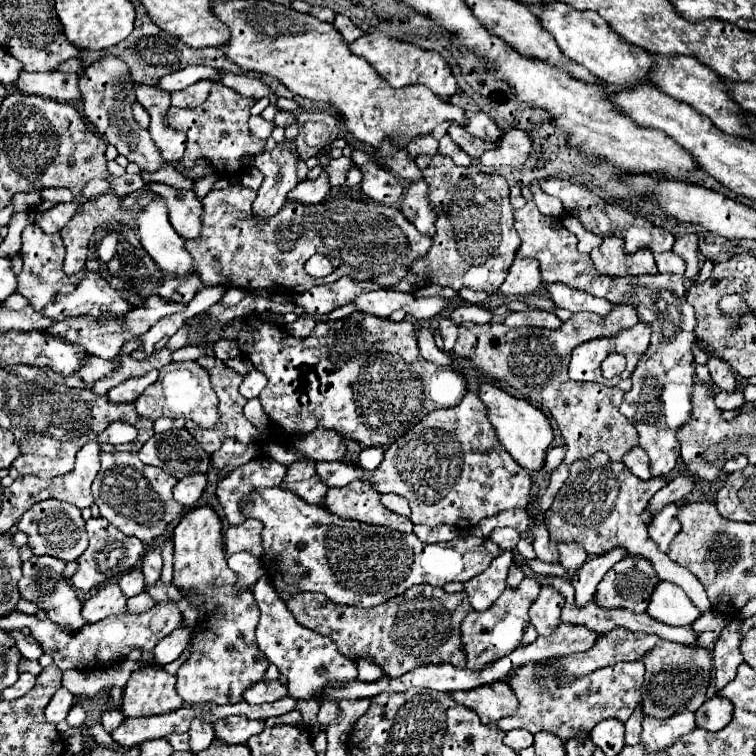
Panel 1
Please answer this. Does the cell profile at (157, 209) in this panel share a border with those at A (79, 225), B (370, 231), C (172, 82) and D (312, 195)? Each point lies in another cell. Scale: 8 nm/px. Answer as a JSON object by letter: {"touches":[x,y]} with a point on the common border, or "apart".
{"A":{"touches":[142,209]},"B":{"touches":[191,255]},"C":"apart","D":"apart"}

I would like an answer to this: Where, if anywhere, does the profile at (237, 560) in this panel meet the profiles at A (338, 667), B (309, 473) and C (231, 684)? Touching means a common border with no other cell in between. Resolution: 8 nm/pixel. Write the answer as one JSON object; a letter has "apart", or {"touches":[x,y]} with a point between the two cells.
{"A":{"touches":[256,581]},"B":"apart","C":{"touches":[236,575]}}

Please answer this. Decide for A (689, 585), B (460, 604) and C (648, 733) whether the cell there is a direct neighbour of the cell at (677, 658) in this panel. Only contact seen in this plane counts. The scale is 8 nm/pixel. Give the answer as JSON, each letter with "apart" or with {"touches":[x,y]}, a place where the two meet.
{"A":"apart","B":"apart","C":{"touches":[671,717]}}

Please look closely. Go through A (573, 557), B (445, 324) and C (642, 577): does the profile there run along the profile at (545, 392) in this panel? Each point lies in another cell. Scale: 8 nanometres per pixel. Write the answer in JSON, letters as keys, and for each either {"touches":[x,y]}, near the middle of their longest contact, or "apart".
{"A":"apart","B":{"touches":[455,339]},"C":"apart"}

